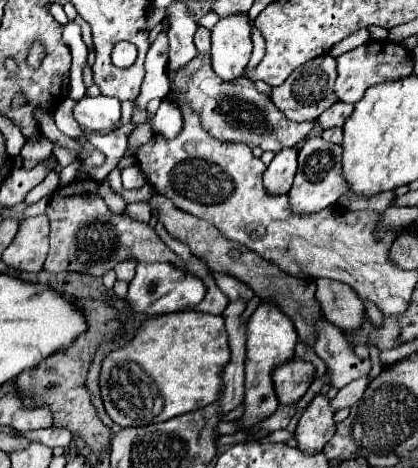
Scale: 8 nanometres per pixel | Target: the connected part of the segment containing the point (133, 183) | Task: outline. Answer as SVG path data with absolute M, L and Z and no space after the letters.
M129 165L129 167L121 169L121 177L123 177L125 189L141 189L145 185L145 177L137 165Z

